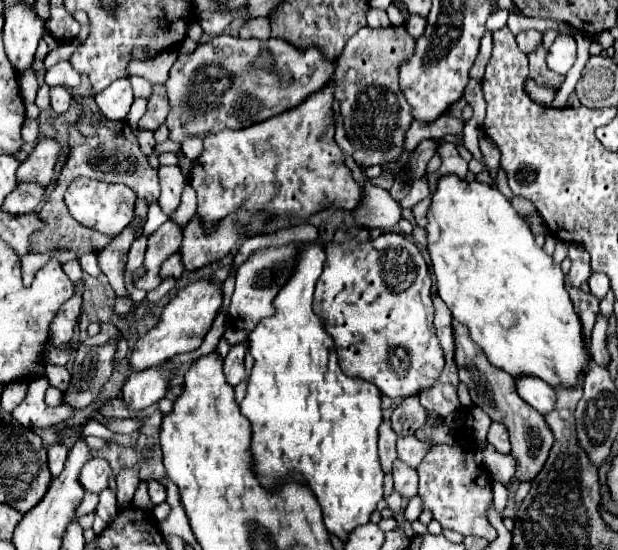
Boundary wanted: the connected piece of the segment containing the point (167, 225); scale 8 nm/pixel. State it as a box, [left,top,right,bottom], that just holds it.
[134,220,182,292]

